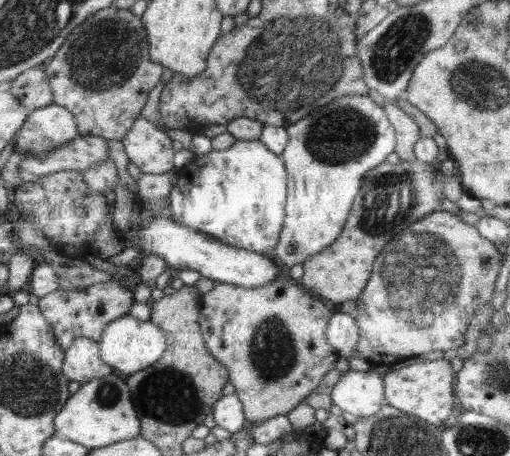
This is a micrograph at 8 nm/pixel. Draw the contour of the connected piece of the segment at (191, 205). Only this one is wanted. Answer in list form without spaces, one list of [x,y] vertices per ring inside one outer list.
[[[237,140],[233,145],[227,147],[225,150],[212,149],[207,154],[200,154],[199,152],[193,159],[193,164],[183,166],[179,169],[179,179],[175,183],[173,190],[170,192],[170,212],[171,217],[175,222],[194,228],[200,233],[208,234],[209,236],[219,239],[225,244],[240,248],[241,250],[247,250],[247,252],[255,252],[255,254],[261,254],[266,256],[274,256],[274,248],[278,243],[280,232],[285,218],[285,205],[287,196],[288,176],[285,168],[285,163],[282,157],[274,152],[271,152],[261,141],[259,140]]]

